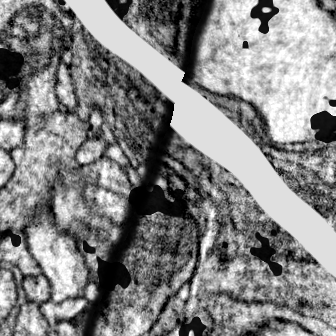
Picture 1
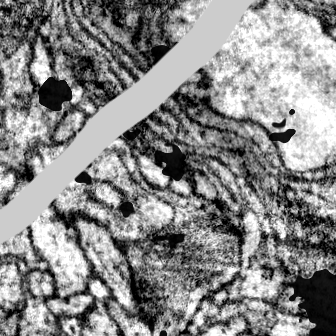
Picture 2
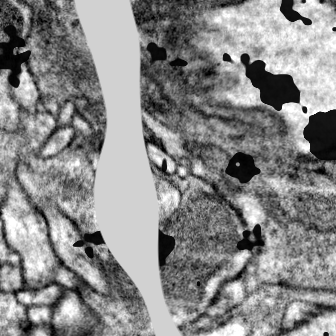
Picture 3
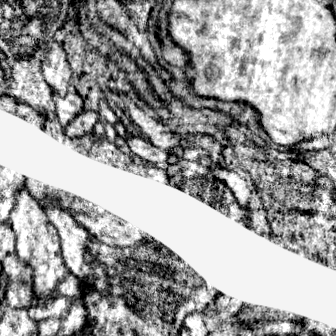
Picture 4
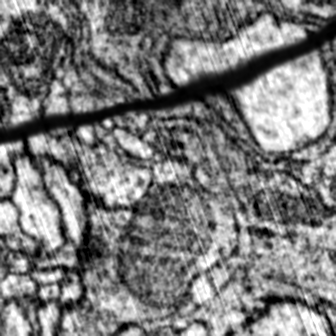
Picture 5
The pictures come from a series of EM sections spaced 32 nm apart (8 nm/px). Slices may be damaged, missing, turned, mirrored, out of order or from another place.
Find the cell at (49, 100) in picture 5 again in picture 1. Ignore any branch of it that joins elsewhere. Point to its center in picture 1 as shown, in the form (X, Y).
(66, 85)

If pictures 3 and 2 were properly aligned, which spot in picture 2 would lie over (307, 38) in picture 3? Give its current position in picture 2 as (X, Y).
(290, 53)

